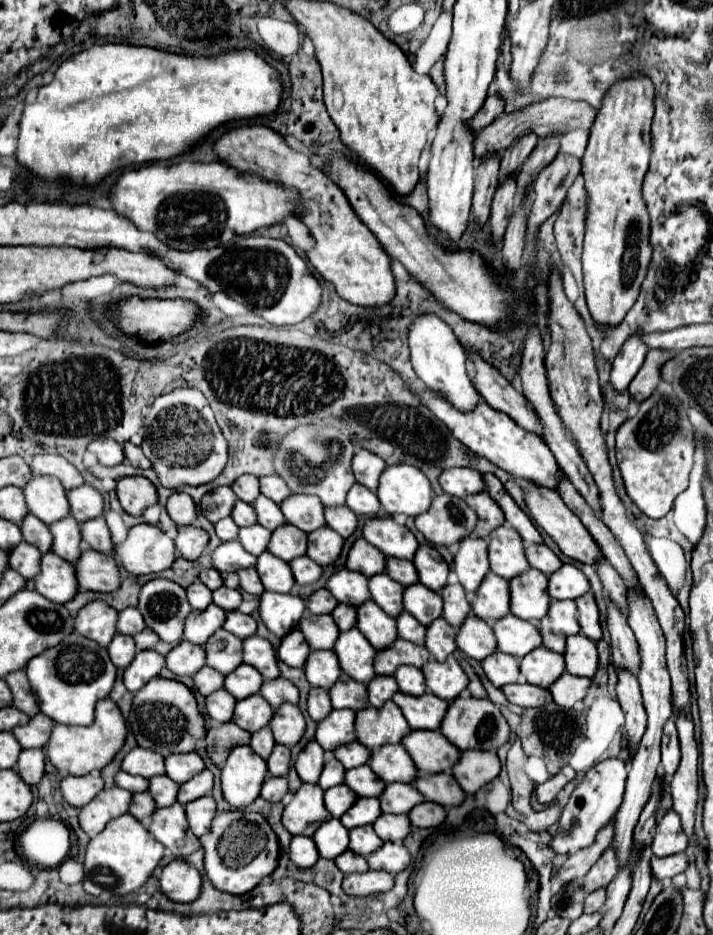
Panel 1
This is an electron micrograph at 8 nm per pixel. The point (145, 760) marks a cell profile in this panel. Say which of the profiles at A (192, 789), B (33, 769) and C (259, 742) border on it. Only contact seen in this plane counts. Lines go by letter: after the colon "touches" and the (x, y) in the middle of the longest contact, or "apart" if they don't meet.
A: apart
B: apart
C: apart

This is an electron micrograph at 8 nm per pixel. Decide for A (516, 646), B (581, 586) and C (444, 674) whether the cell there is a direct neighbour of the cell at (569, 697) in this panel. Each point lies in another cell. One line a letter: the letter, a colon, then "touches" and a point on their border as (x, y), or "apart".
A: apart
B: apart
C: apart

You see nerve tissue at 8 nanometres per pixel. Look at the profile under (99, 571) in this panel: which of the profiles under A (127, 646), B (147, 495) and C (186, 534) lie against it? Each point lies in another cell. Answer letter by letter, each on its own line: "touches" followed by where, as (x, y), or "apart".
A: apart
B: apart
C: apart

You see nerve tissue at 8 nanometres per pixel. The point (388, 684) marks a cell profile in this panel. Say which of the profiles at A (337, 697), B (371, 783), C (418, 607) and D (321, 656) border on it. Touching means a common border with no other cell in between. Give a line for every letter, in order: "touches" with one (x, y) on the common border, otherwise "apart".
A: touches (367, 694)
B: apart
C: apart
D: apart

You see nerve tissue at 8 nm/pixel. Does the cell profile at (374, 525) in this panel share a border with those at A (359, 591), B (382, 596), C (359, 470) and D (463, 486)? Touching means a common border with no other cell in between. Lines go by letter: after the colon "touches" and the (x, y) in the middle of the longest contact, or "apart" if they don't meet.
A: apart
B: apart
C: apart
D: apart

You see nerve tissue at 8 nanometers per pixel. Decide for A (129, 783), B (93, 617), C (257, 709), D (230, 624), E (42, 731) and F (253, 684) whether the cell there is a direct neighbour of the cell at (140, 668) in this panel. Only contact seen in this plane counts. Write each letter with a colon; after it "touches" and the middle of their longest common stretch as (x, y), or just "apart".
A: apart
B: apart
C: apart
D: apart
E: apart
F: apart

